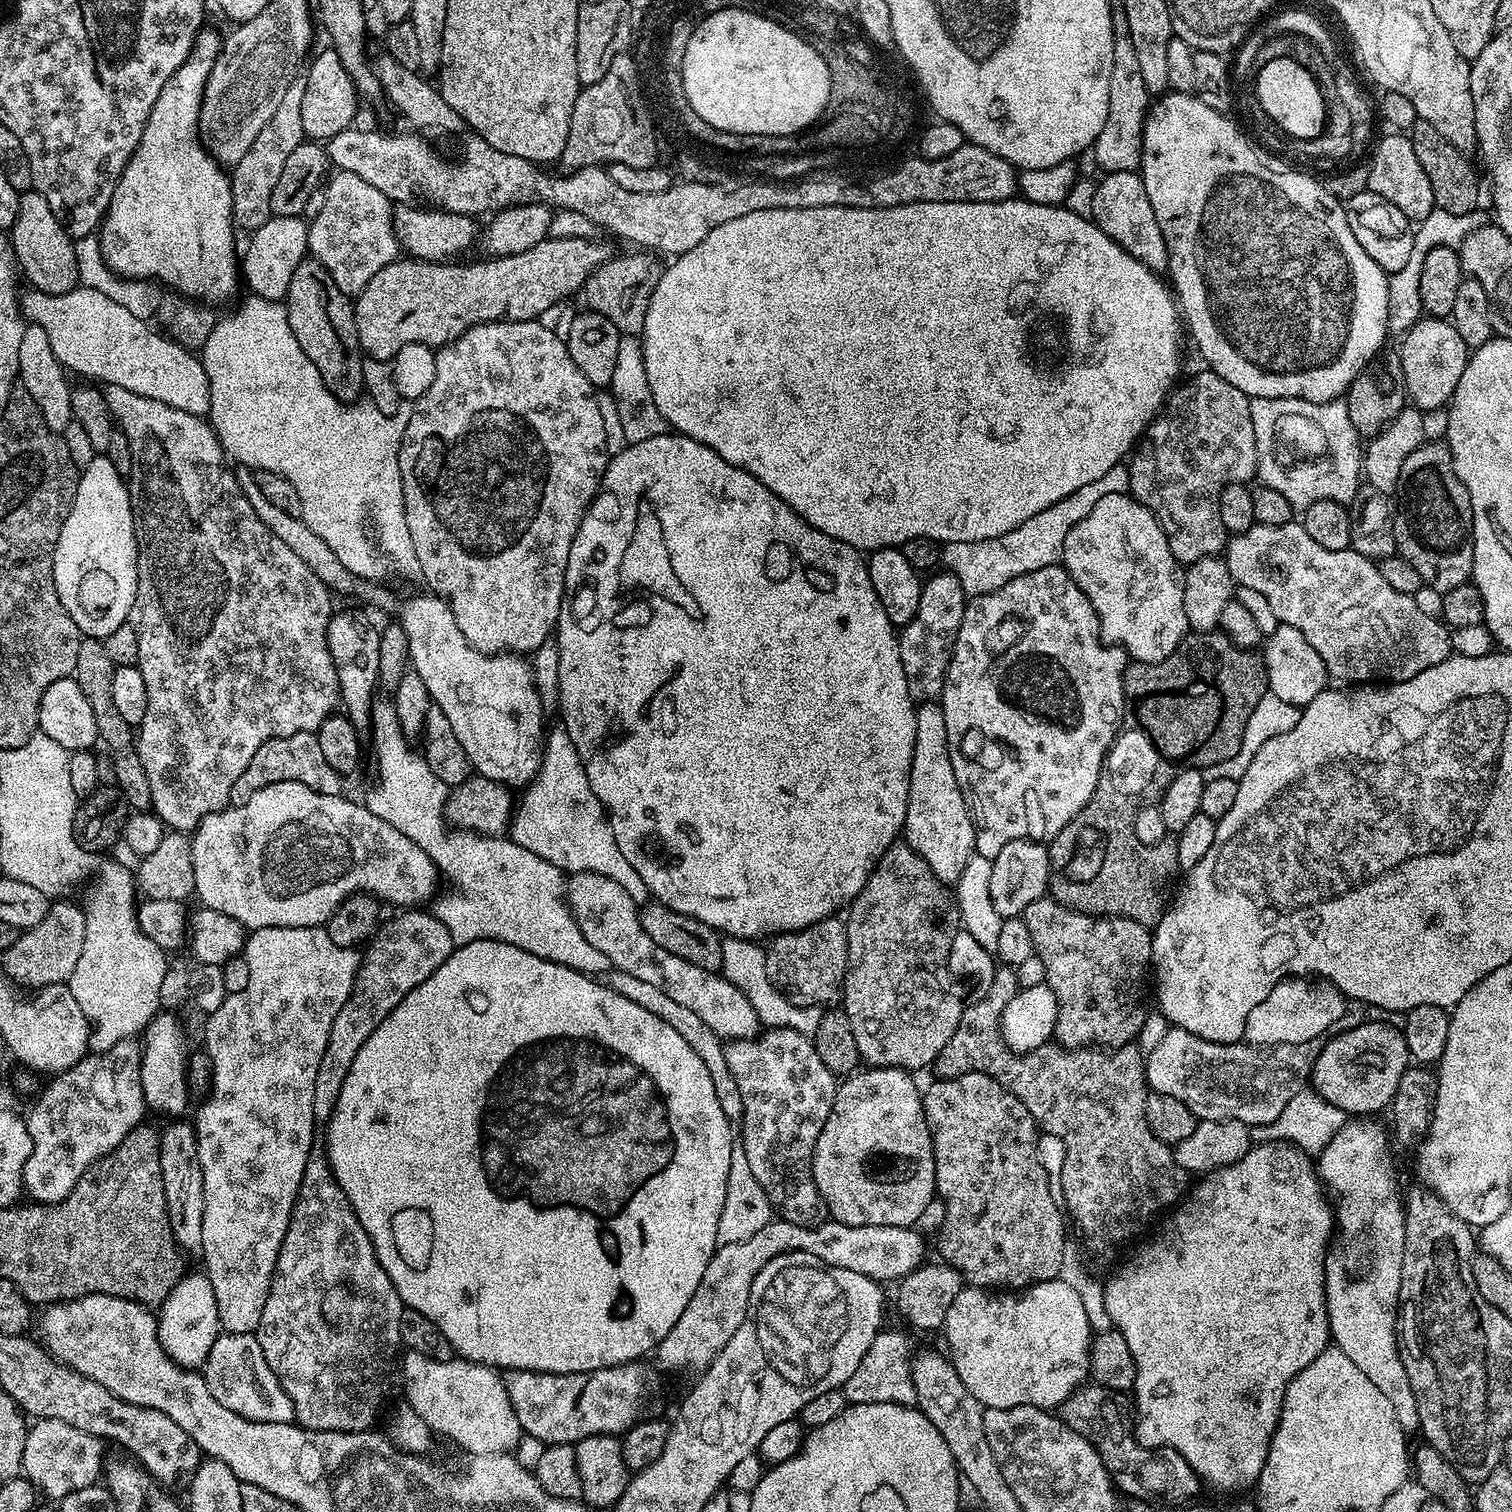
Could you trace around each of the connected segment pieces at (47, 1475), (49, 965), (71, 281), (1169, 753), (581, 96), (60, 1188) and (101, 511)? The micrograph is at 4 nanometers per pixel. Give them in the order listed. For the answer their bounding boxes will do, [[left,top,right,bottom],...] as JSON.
[[20,1420,106,1502],[2,899,86,990],[10,190,80,296],[1134,686,1220,760],[562,59,652,169],[24,1039,146,1204],[52,454,138,638]]

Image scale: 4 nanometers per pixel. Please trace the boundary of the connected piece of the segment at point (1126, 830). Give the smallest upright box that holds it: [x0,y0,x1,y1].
[1048,748,1182,930]

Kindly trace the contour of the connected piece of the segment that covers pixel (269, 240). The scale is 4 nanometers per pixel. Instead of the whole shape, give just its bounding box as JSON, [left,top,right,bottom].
[242,215,309,301]

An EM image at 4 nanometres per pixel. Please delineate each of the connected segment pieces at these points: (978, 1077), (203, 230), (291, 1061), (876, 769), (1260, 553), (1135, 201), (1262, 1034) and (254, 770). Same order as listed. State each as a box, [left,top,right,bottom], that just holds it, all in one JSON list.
[[922,1072,1066,1290],[98,26,238,306],[194,926,361,1334],[554,434,917,940],[1222,523,1453,686],[1090,171,1168,274],[1248,978,1346,1042],[228,732,342,805]]

